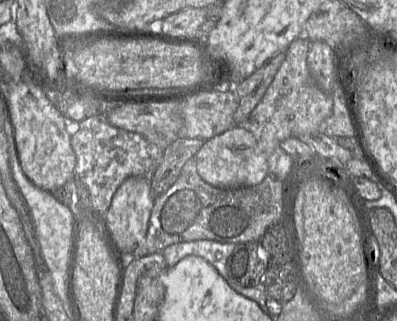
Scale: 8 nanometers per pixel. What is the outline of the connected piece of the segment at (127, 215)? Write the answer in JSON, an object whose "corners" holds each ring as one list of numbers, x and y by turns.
{"corners":[[130,177,117,189,108,211,103,215,114,241,128,257,133,256,146,237,154,201,149,177]]}

